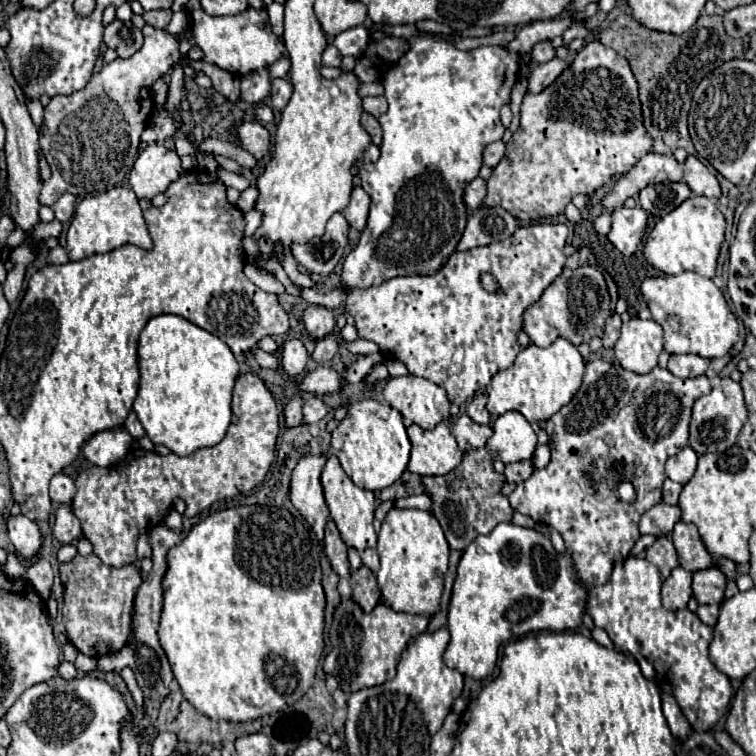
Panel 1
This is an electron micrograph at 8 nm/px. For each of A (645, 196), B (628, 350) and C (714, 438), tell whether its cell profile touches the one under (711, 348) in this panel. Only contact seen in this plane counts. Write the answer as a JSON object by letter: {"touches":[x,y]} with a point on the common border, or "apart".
{"A":"apart","B":{"touches":[662,331]},"C":"apart"}

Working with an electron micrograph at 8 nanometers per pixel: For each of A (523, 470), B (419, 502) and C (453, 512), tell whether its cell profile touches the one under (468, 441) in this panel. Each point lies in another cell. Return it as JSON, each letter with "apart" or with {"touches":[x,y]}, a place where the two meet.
{"A":"apart","B":"apart","C":{"touches":[474,448]}}

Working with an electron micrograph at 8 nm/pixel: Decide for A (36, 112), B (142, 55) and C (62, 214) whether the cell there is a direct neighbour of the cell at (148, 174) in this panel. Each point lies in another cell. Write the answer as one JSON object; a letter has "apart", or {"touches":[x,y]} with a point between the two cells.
{"A":"apart","B":{"touches":[135,159]},"C":"apart"}

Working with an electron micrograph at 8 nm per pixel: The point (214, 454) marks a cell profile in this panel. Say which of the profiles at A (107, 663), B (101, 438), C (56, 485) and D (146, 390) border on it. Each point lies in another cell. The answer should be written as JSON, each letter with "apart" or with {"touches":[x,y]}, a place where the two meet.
{"A":{"touches":[155,525]},"B":{"touches":[112,465]},"C":{"touches":[75,491]},"D":{"touches":[204,446]}}

